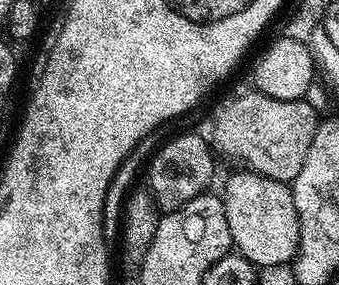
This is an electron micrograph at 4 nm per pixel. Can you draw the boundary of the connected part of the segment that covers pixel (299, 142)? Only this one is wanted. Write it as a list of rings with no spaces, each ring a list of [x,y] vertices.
[[[257,91],[249,92],[240,94],[219,111],[214,121],[213,144],[219,154],[238,156],[246,164],[243,166],[255,173],[292,183],[300,175],[300,167],[304,167],[304,155],[312,147],[320,116],[309,105],[309,100],[272,99]]]

